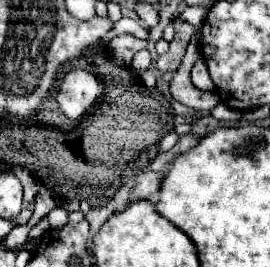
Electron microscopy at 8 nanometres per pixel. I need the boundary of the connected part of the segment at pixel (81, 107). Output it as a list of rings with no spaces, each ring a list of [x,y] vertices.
[[[74,68],[64,76],[62,88],[56,100],[58,100],[60,110],[70,120],[77,120],[89,112],[95,105],[98,94],[101,93],[101,85],[94,73]]]

